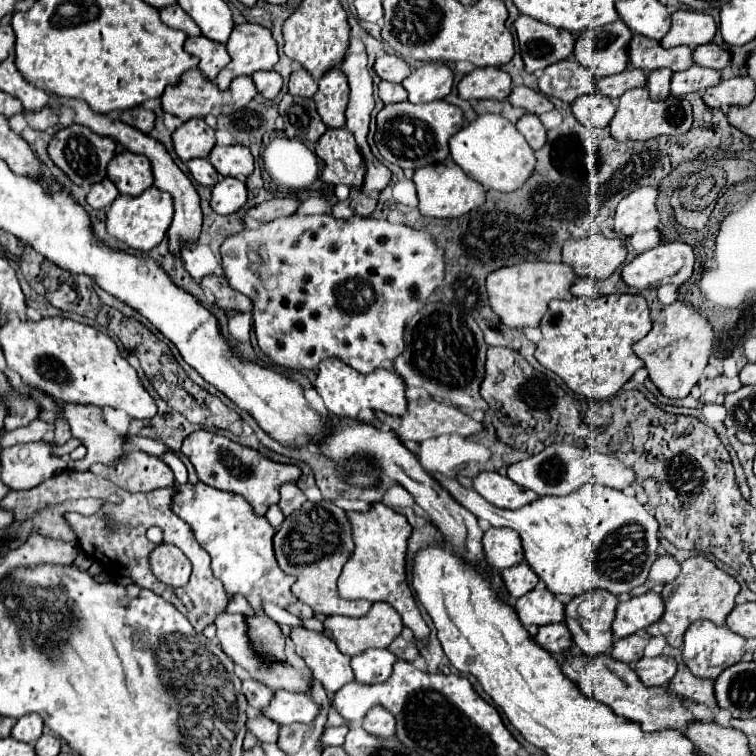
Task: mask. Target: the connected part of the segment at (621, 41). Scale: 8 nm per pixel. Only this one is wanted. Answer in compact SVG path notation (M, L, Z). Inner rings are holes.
M623 21L603 25L597 29L585 29L575 41L575 59L591 69L595 77L607 77L625 71L627 67L627 45L631 31Z

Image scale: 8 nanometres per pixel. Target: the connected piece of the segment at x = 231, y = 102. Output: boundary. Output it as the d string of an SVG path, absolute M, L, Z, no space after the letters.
M191 69L181 77L179 85L165 89L165 93L161 97L161 103L163 103L165 113L171 113L171 115L179 117L181 121L189 121L193 117L205 117L209 113L213 113L213 115L229 115L229 113L245 107L255 95L257 95L257 89L255 89L251 77L245 77L245 75L235 77L231 81L229 89L219 91L219 87L213 81L209 81L207 77L203 77L203 73L199 69Z

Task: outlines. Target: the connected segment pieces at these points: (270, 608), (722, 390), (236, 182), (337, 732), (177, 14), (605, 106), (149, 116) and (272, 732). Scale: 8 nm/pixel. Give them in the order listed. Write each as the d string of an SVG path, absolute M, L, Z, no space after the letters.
M265 603L263 605L263 611L265 611L265 615L269 615L273 621L277 621L277 623L285 623L285 625L301 625L301 621L295 617L295 615L291 615L291 613L287 613L285 609L281 609L281 607L275 607L275 605L271 605L271 603Z
M719 375L715 379L707 379L703 377L699 381L699 391L701 391L701 403L717 403L721 405L727 393L735 393L737 389L741 389L741 381L739 377L725 377Z
M223 177L215 187L213 187L213 197L211 197L211 207L219 215L231 215L239 211L247 201L247 185L245 181L237 177Z
M327 727L321 735L321 749L343 745L343 737L347 735L349 727Z
M169 5L165 9L159 9L159 15L161 15L161 21L171 27L171 29L179 29L179 31L185 31L189 37L197 37L201 35L201 31L197 29L197 25L193 23L193 19L179 7L179 5Z
M601 93L581 95L571 107L575 119L585 127L607 127L615 115L615 103Z
M143 107L127 109L127 111L123 111L123 113L121 113L121 117L119 117L119 119L121 119L121 121L125 121L125 123L129 123L131 127L139 129L141 133L149 133L149 131L153 129L153 125L155 125L155 113L153 113L153 111L147 111L147 109L143 109Z
M261 715L247 719L247 727L249 727L249 731L253 731L253 733L259 737L259 741L263 741L263 743L275 743L277 737L279 737L279 725L277 725L275 721L267 721L267 719L261 717Z

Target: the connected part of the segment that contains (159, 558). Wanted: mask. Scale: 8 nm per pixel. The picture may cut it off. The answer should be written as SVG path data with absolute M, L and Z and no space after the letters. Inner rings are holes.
M159 545L149 557L155 577L159 577L163 583L171 587L183 587L189 581L191 575L191 563L189 559L173 545Z

